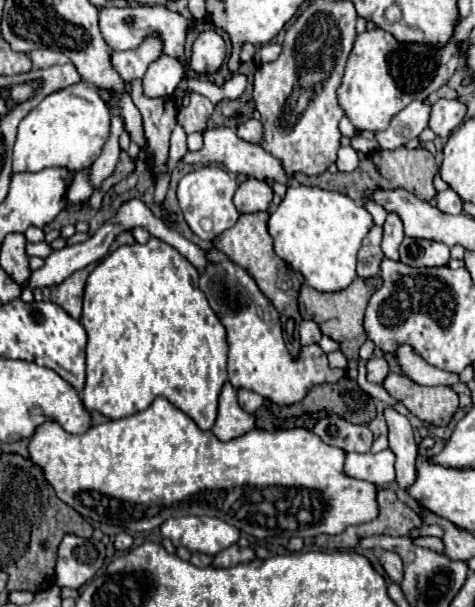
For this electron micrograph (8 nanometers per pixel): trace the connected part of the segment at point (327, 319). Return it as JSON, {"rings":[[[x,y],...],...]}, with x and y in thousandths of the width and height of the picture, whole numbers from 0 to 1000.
{"rings":[[[749,458],[728,478],[699,481],[699,484],[669,481],[669,478],[661,478],[661,474],[640,468],[636,478],[632,478],[632,501],[644,511],[644,524],[665,527],[674,534],[678,550],[703,557],[716,567],[720,583],[728,590],[745,593],[745,590],[754,590],[754,577],[758,577],[762,563],[771,560],[771,550],[766,550],[766,540],[762,540],[762,527],[766,527],[766,511],[771,511],[771,501],[775,501],[779,488],[783,488],[783,481],[771,471],[771,461],[766,458]]]}

